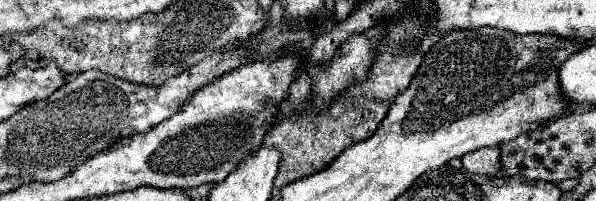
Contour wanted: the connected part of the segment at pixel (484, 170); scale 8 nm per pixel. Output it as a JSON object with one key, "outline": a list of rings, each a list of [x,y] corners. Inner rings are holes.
{"outline":[[[483,147],[483,149],[471,151],[461,157],[461,163],[463,163],[463,169],[471,173],[495,177],[499,175],[499,147]]]}

